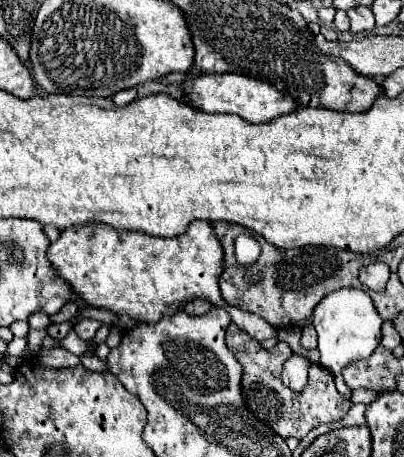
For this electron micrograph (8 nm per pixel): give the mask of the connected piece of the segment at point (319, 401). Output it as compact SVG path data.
M231 322L227 328L227 346L243 366L241 392L243 392L243 400L247 400L247 408L251 408L251 412L257 418L261 418L283 440L291 436L303 440L315 426L323 422L341 420L349 412L351 402L337 392L331 372L327 372L319 364L313 364L309 368L309 384L301 394L295 394L281 382L281 368L293 356L291 348L285 342L277 342L271 350L267 350L247 332L239 330L237 324Z

